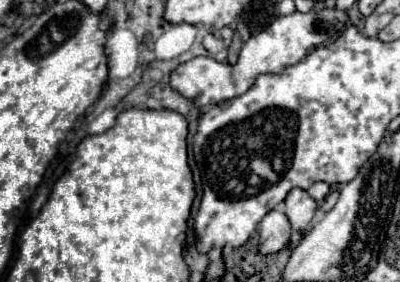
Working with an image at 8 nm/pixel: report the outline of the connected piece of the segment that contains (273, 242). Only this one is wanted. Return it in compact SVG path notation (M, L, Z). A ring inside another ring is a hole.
M271 209L259 223L259 251L263 255L281 251L291 239L291 225L281 209Z

